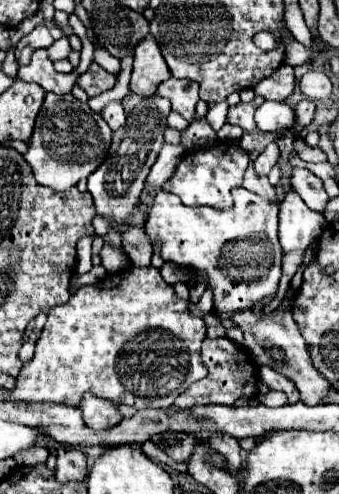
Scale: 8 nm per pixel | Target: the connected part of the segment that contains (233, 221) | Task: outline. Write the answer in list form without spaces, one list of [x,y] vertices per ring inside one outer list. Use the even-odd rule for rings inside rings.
[[[243,187],[233,189],[233,199],[235,205],[231,209],[187,207],[181,205],[177,195],[159,191],[145,221],[151,241],[163,241],[161,257],[165,261],[187,265],[197,273],[209,275],[215,313],[221,319],[237,309],[253,307],[261,303],[263,297],[273,295],[281,277],[283,249],[277,237],[279,207]]]

